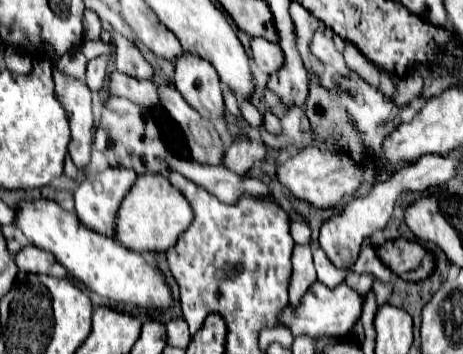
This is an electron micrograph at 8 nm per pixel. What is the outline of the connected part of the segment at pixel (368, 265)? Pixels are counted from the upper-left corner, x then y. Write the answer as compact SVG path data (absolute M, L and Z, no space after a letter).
M374 237L364 239L360 257L358 257L356 265L352 267L352 271L356 271L356 273L374 273L376 279L390 281L392 279L392 271L382 263L382 259L376 253L376 247L378 247L378 239L374 239Z

